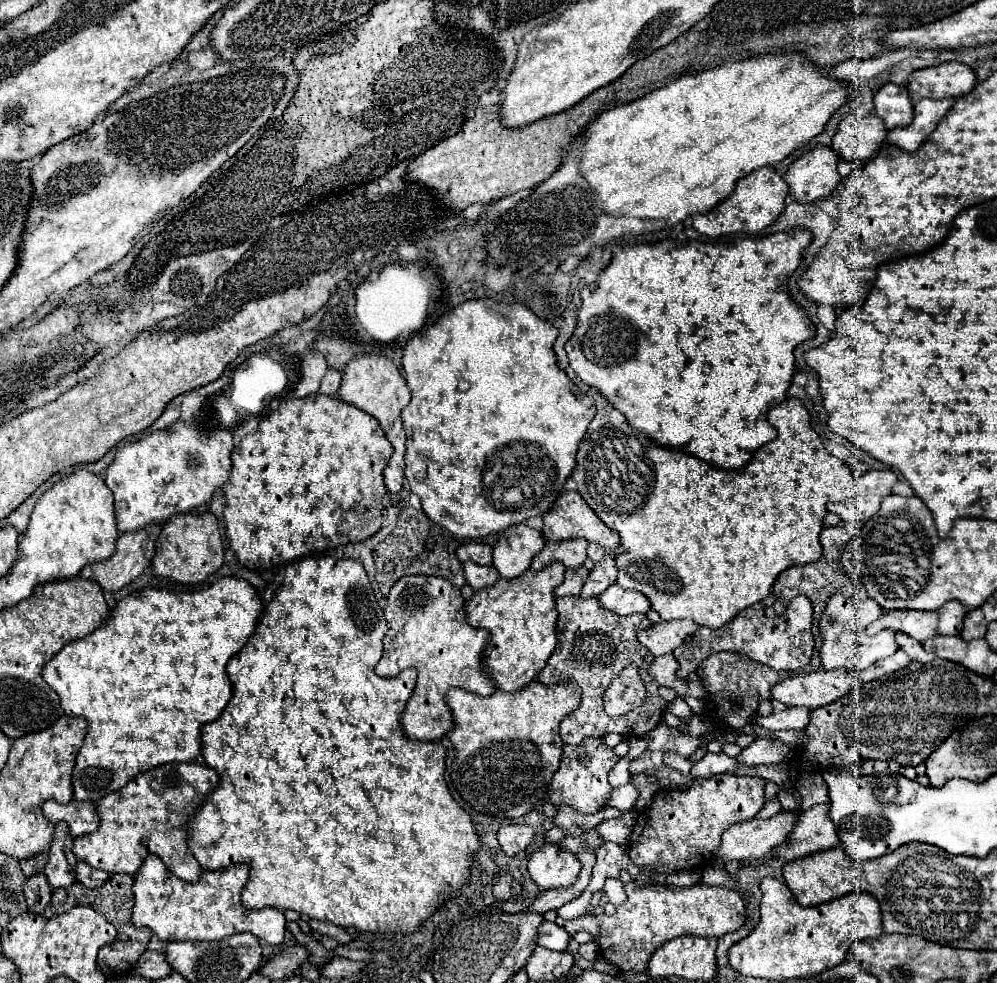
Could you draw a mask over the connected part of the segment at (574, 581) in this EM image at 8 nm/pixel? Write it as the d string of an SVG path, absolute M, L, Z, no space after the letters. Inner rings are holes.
M580 567L580 569L568 569L564 583L554 589L554 595L556 597L564 597L564 595L578 597L582 587L584 587L584 583L586 583L586 579L588 579L588 569L584 569L584 567Z

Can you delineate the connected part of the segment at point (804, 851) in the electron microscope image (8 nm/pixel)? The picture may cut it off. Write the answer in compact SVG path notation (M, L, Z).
M814 805L808 811L802 811L792 831L792 841L788 841L784 847L776 847L776 857L782 861L792 861L840 845L836 827L828 811L830 805Z

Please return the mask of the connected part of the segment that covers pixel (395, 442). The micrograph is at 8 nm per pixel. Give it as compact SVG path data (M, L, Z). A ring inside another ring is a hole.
M358 355L356 359L352 359L346 365L344 375L342 375L342 383L340 383L340 389L336 395L344 403L350 403L350 405L354 405L378 419L386 439L392 443L392 449L394 449L394 453L390 455L390 459L384 467L384 483L392 495L400 493L402 481L404 481L404 453L406 453L406 447L404 447L406 435L404 435L400 413L410 401L410 391L406 387L404 377L396 369L396 365L384 355Z

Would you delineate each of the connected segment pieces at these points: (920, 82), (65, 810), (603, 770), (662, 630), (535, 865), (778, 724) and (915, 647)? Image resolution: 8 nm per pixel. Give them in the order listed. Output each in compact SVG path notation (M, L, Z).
M948 61L938 67L918 69L910 73L906 89L912 101L930 97L930 99L942 99L942 97L960 97L968 91L972 91L976 85L974 71L958 61Z
M48 799L44 803L42 811L54 823L66 821L70 825L72 837L80 837L84 833L92 833L98 829L98 813L96 813L96 805L92 801L72 799L70 803L62 805L54 799Z
M588 737L580 745L564 745L560 769L556 771L556 775L552 779L544 801L554 805L556 809L560 805L568 805L578 813L588 813L588 815L598 813L600 809L606 807L606 803L610 799L612 785L608 783L608 771L616 765L618 759L620 757L614 753L612 747L608 747L604 743L604 739Z
M688 619L662 621L662 623L656 623L656 625L640 631L638 639L642 645L646 645L654 653L654 657L660 657L660 655L672 653L676 647L680 647L684 637L696 633L696 629L698 629L698 625Z
M546 841L528 859L528 873L540 889L570 887L576 881L578 871L580 861L576 855Z
M788 707L780 713L772 713L768 717L756 719L758 725L770 729L770 731L782 731L782 729L806 729L810 723L810 711L808 707Z
M896 633L896 643L898 643L898 647L900 647L910 659L914 659L914 661L918 661L918 663L930 663L930 661L936 657L936 653L924 651L922 643L918 643L916 639L912 639L912 637L904 635L904 633Z

